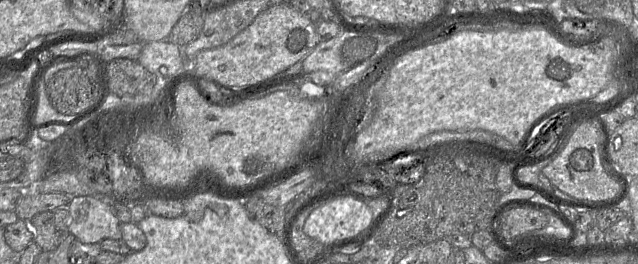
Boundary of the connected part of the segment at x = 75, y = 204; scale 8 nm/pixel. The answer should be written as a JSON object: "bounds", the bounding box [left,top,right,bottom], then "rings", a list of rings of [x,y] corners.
{"bounds":[68,196,122,243],"rings":[[[94,196],[70,197],[68,232],[76,240],[100,243],[104,239],[122,239],[120,222],[107,199]]]}

